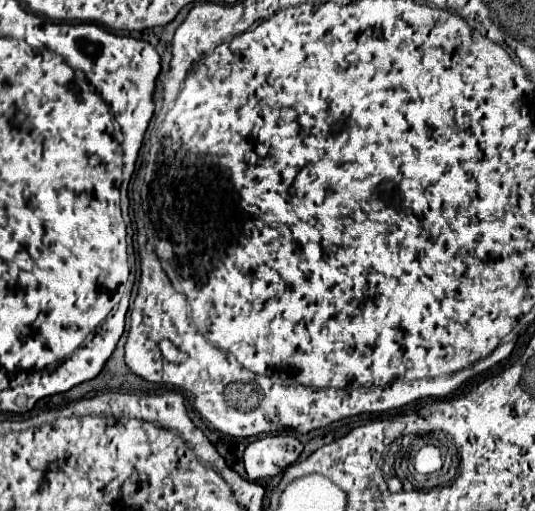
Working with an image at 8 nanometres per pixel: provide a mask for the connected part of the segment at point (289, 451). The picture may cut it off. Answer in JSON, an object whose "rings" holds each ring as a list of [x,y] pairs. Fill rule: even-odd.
{"rings":[[[266,435],[246,447],[246,475],[250,481],[280,475],[300,457],[300,453],[302,443],[294,435]]]}

